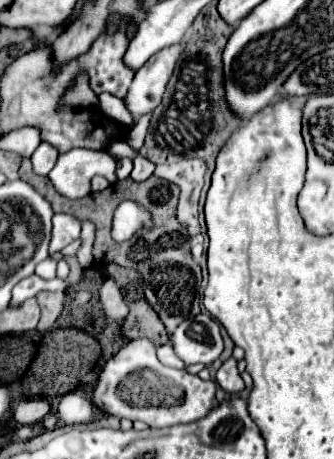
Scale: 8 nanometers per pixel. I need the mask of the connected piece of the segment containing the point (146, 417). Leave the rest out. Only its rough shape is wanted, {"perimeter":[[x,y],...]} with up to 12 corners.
{"perimeter":[[127,341],[91,401],[149,427],[209,413],[215,383],[163,365]]}

